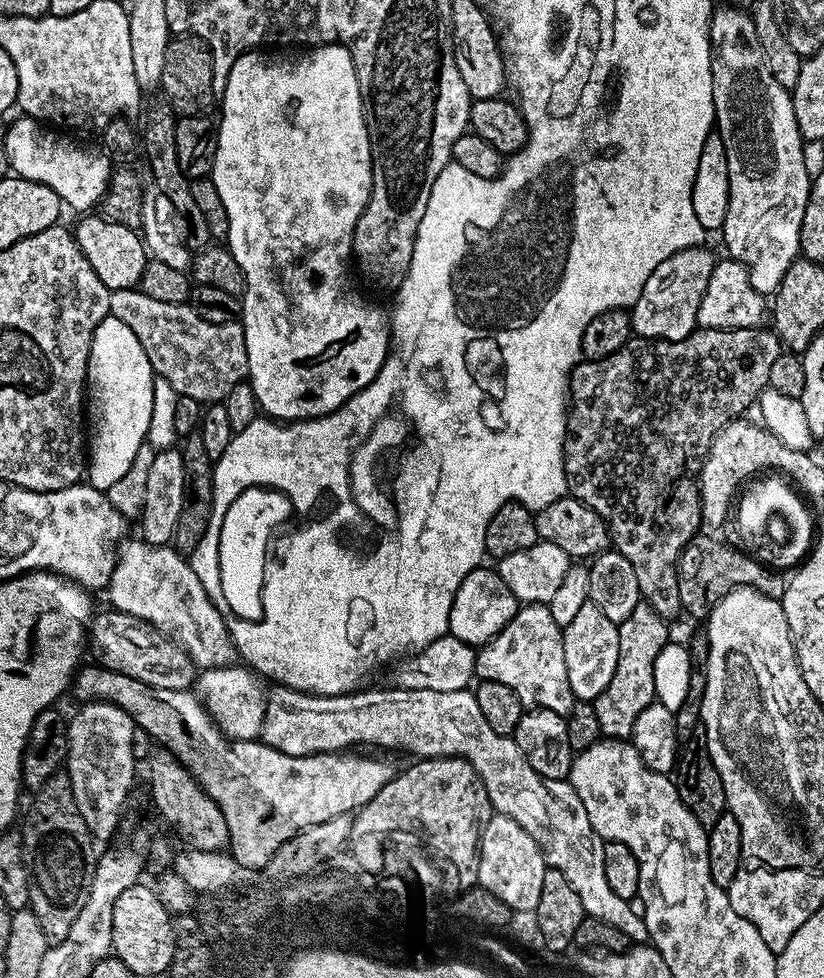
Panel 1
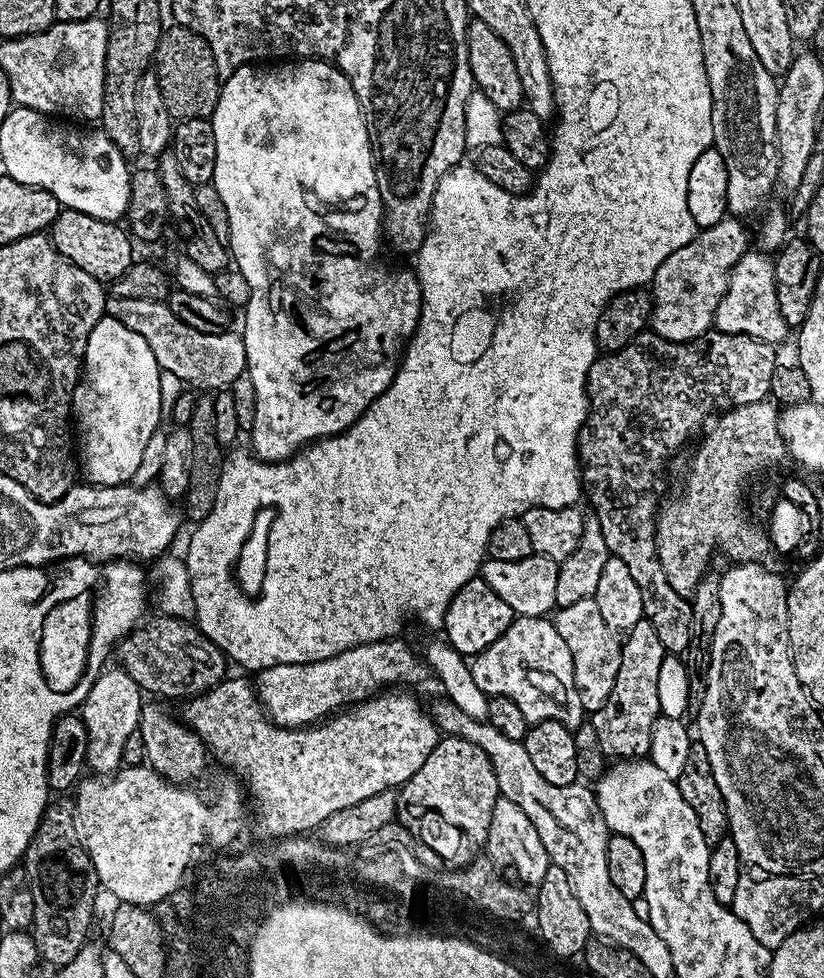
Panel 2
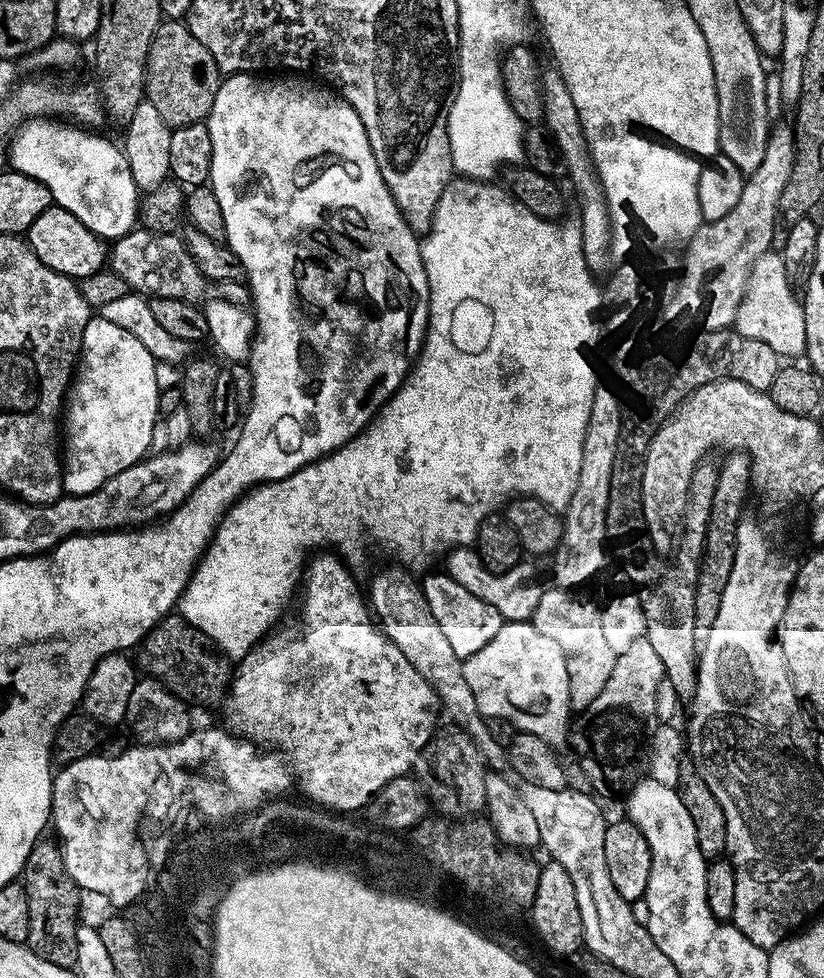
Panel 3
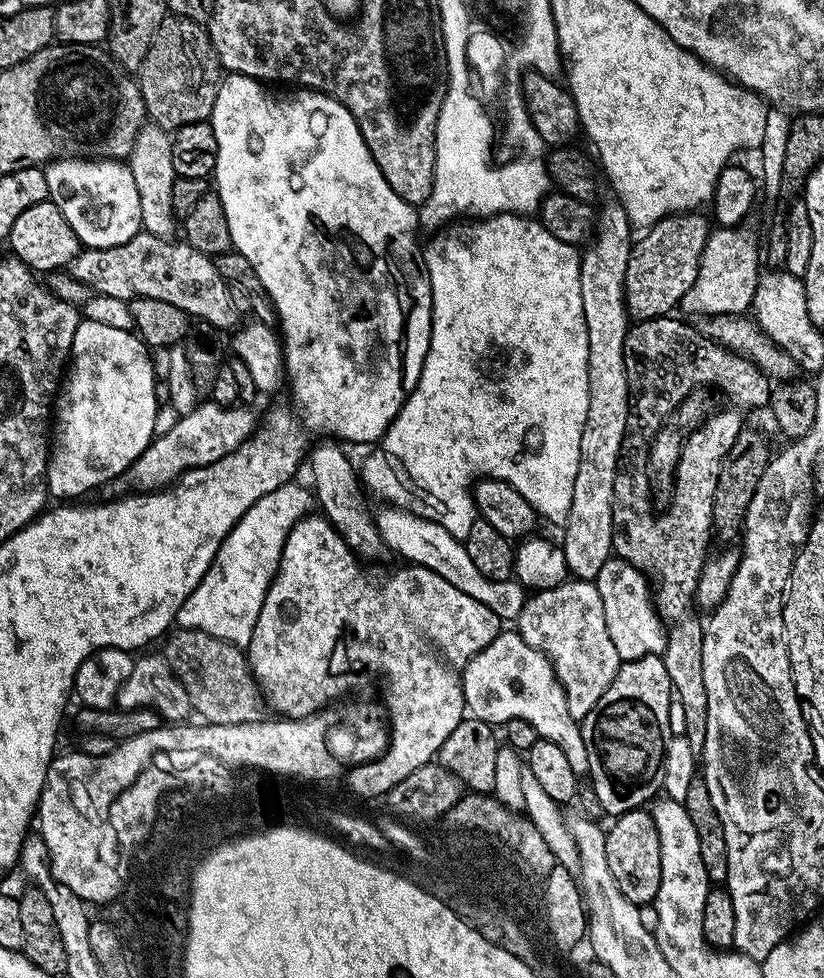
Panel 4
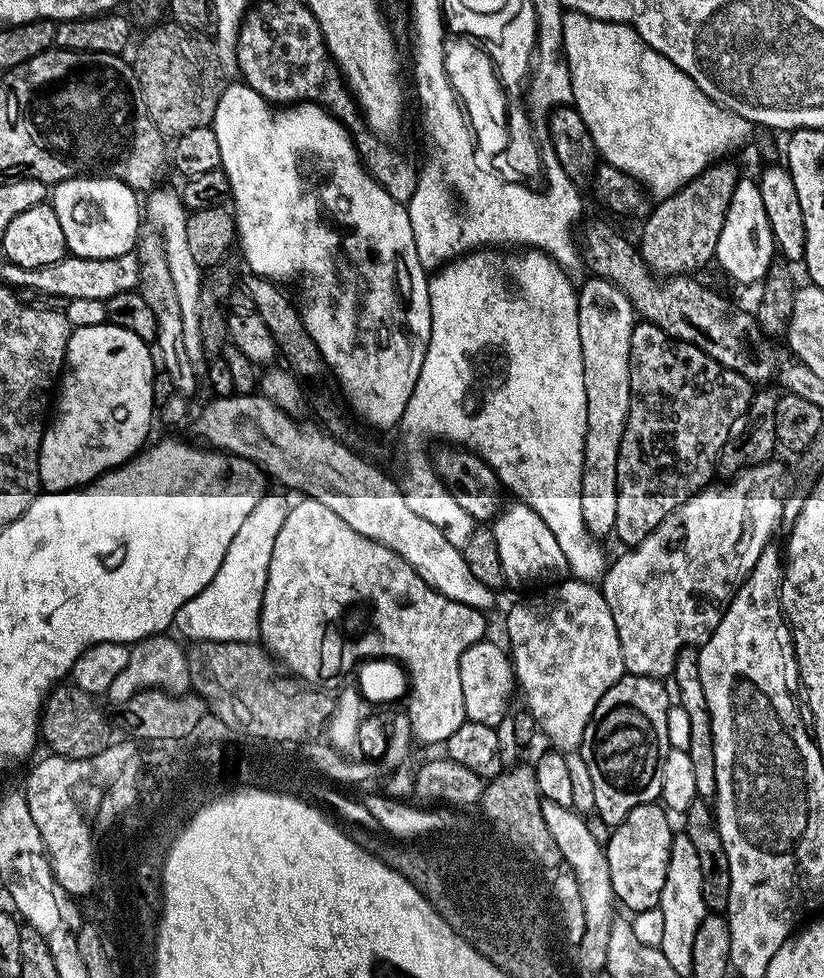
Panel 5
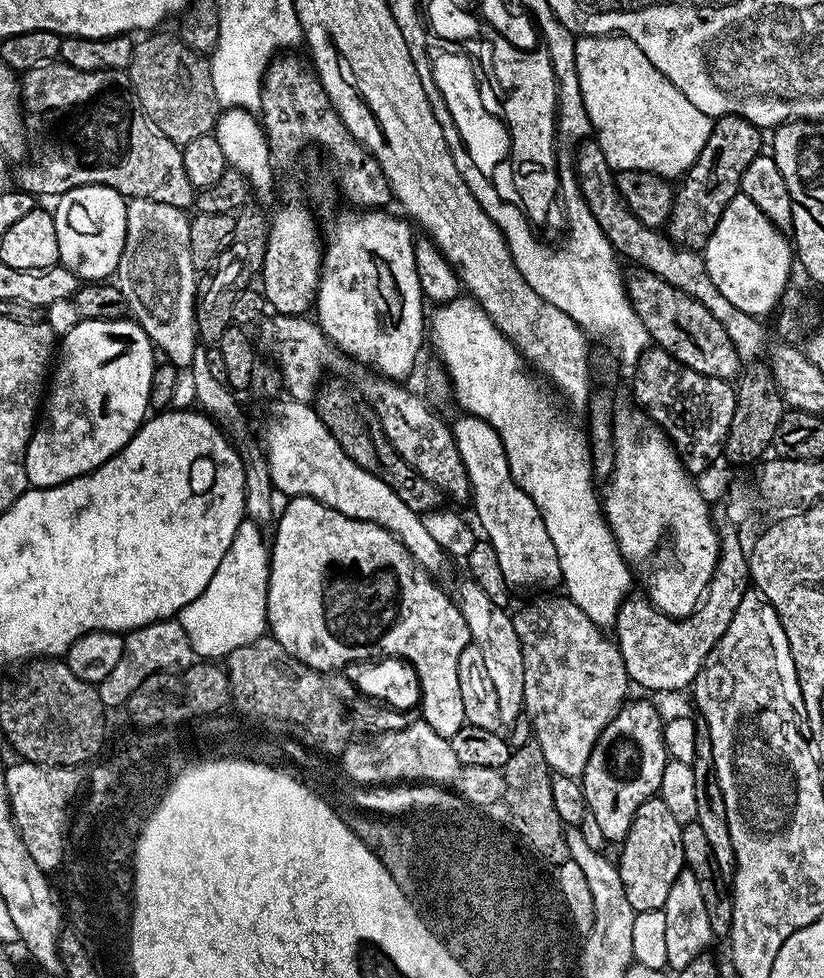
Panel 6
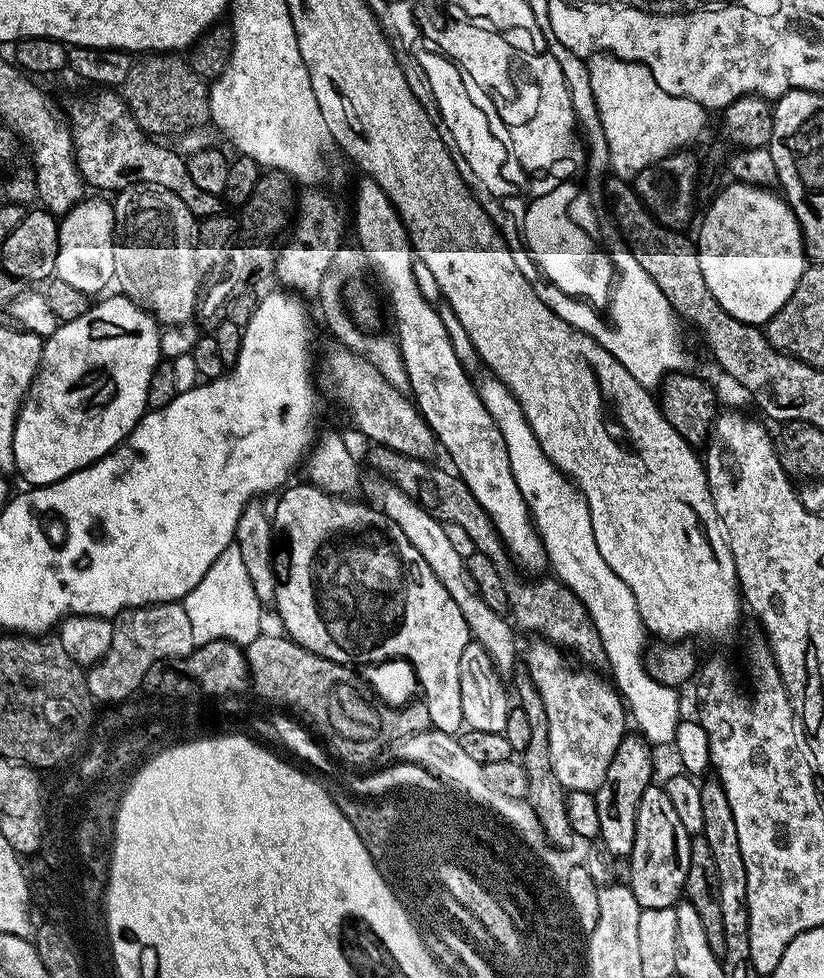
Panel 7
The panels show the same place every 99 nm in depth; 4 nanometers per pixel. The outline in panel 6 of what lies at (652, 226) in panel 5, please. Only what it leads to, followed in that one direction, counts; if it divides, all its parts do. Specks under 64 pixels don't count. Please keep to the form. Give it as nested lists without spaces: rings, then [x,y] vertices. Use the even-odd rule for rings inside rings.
[[[741,116],[715,117],[710,138],[706,138],[706,146],[702,146],[702,154],[698,154],[698,158],[688,167],[675,189],[676,197],[666,225],[668,239],[673,240],[681,248],[703,249],[708,243],[710,234],[714,234],[714,226],[718,226],[718,218],[722,218],[722,210],[726,210],[726,206],[730,206],[730,202],[738,195],[746,166],[750,166],[750,162],[754,162],[754,158],[761,155],[760,136],[762,136],[761,129],[746,118]]]

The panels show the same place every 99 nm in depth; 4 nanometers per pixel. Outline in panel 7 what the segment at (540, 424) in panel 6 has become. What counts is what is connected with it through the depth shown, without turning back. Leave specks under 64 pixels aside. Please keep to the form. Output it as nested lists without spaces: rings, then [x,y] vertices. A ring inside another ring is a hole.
[[[487,379],[479,381],[480,397],[486,410],[490,410],[498,430],[502,430],[502,438],[506,438],[510,470],[514,470],[518,490],[522,490],[522,498],[526,498],[528,515],[540,534],[540,541],[544,543],[551,571],[556,571],[553,572],[555,579],[562,581],[580,599],[582,606],[586,606],[598,630],[598,638],[602,638],[602,650],[606,650],[606,668],[612,671],[611,683],[622,697],[631,723],[633,720],[640,727],[637,728],[639,735],[652,746],[671,745],[682,719],[677,689],[658,682],[648,673],[644,648],[646,629],[638,614],[638,602],[634,602],[630,586],[626,586],[626,582],[622,582],[622,578],[606,566],[606,558],[602,558],[598,550],[598,542],[594,542],[594,526],[590,526],[586,498],[572,479],[560,472],[550,458],[546,458],[512,391],[501,380]]]

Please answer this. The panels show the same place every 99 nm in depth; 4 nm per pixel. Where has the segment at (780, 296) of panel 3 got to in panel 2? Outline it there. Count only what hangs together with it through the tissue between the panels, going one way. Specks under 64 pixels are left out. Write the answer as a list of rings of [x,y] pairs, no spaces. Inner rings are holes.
[[[749,250],[744,257],[732,267],[728,277],[728,289],[720,299],[716,311],[714,328],[717,332],[749,336],[773,346],[780,346],[784,335],[790,332],[790,326],[778,310],[778,290],[776,289],[776,265],[767,251]]]

